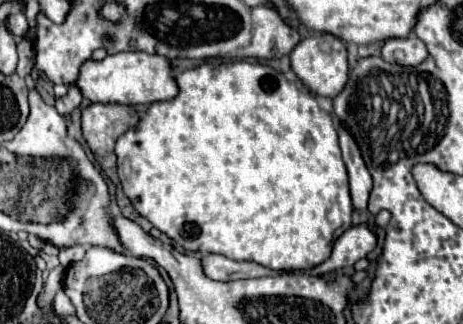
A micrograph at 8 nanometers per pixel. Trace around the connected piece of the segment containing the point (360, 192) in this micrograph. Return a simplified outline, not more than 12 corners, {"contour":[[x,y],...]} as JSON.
{"contour":[[338,127],[352,205],[364,211],[372,177],[352,135]]}

